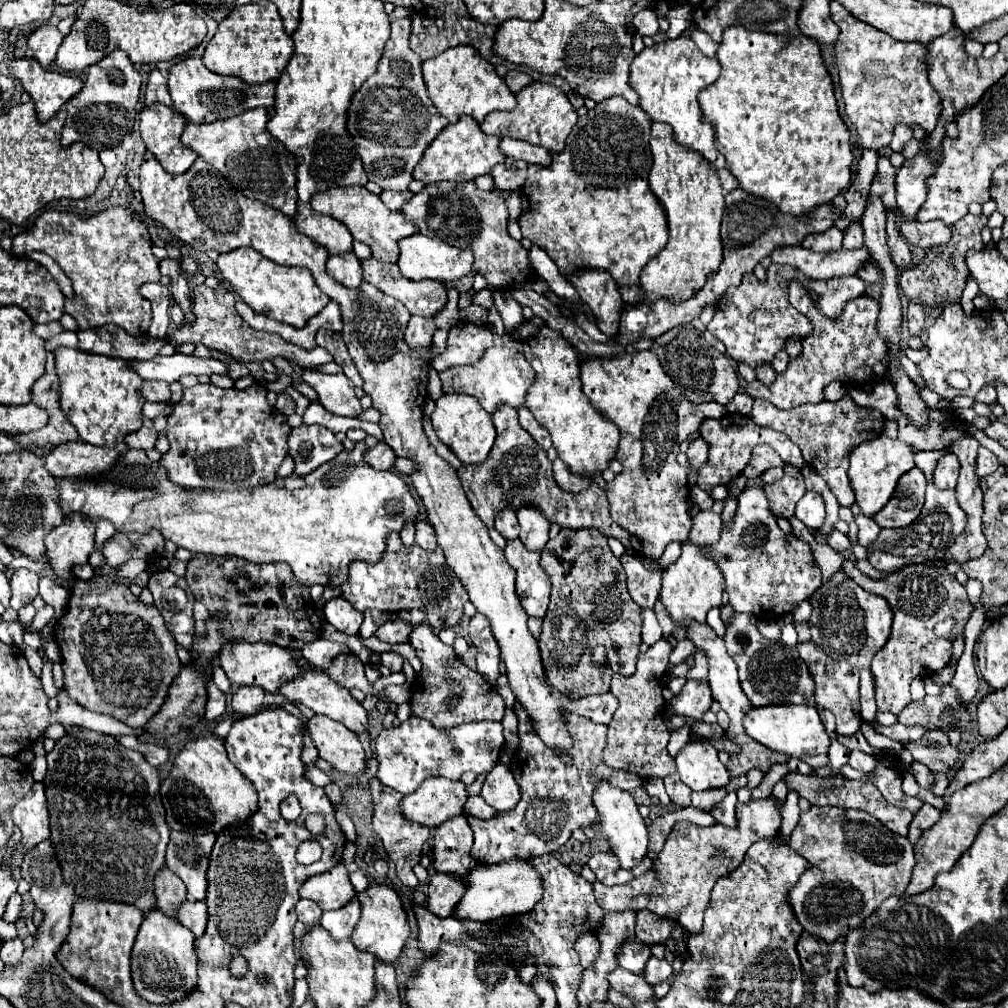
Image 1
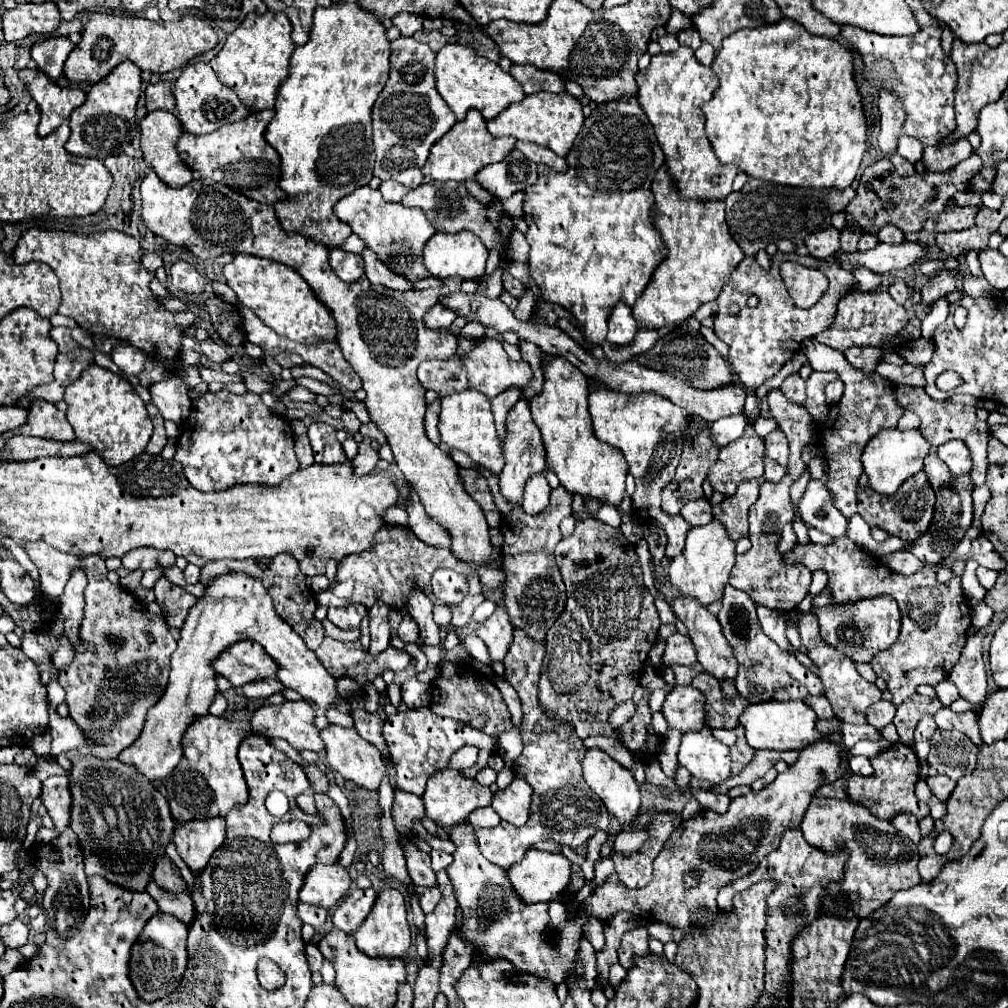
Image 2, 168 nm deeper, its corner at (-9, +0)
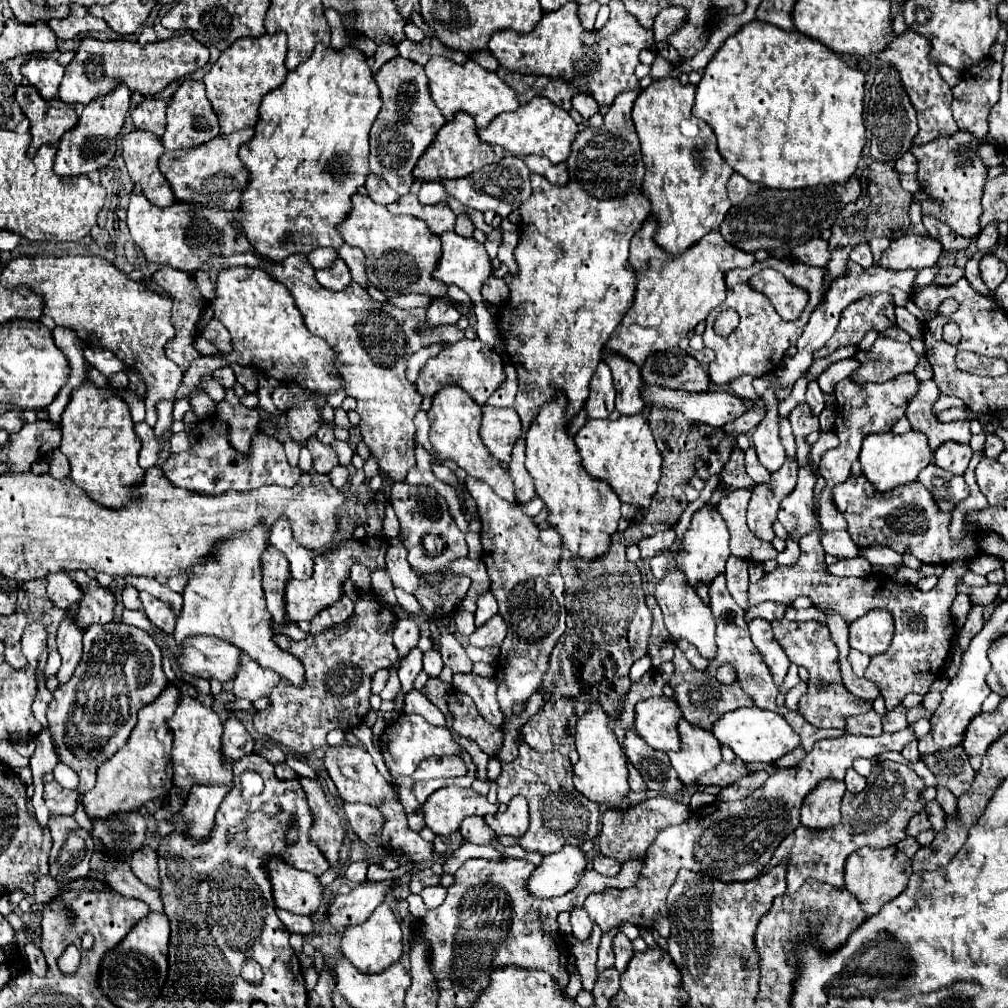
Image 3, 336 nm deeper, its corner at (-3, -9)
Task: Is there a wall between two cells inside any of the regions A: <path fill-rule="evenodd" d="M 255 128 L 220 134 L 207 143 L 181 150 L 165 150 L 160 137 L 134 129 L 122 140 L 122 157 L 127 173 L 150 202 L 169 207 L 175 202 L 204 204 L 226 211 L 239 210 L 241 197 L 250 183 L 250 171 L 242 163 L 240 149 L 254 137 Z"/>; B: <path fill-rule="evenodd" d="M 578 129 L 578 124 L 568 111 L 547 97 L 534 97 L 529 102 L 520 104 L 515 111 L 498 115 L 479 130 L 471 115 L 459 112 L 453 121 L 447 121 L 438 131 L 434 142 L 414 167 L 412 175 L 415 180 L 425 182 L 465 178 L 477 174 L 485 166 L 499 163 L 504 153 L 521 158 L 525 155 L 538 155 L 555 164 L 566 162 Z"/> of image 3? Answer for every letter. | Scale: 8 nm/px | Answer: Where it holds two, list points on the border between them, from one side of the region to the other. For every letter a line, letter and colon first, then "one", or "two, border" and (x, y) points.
A: two, border (165, 150), (158, 160), (159, 170), (169, 182), (177, 201)
B: two, border (478, 130), (477, 133), (481, 140), (490, 145), (500, 147), (504, 152)

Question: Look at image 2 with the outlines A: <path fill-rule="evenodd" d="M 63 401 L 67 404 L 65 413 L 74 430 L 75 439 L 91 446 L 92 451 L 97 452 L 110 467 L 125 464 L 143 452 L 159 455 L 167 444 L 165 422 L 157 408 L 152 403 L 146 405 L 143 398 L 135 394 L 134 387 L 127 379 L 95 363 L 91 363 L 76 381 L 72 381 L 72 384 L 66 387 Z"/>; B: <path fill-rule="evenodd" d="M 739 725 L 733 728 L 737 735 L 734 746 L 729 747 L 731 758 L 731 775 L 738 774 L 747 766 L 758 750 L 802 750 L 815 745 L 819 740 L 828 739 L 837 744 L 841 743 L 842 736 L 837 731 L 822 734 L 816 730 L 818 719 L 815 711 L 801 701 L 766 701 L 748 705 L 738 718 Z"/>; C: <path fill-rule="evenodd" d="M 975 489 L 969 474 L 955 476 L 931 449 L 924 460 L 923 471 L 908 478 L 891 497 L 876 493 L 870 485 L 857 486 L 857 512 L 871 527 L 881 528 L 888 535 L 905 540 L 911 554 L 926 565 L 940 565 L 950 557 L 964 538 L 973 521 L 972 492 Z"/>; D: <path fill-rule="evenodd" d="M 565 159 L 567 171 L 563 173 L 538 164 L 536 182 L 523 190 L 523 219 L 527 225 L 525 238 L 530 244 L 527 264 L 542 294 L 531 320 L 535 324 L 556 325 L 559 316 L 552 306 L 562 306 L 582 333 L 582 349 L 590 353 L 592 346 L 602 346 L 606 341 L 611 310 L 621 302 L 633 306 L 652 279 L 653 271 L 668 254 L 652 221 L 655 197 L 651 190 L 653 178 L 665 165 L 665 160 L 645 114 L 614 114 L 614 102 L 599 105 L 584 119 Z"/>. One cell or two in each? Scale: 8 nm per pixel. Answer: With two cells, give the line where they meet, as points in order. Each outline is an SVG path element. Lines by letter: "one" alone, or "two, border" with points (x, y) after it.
A: two, border (147, 405), (145, 407), (147, 415), (152, 422), (152, 432), (145, 446), (145, 451)
B: two, border (738, 725), (742, 727), (746, 741), (756, 750)
C: two, border (923, 470), (931, 485), (936, 501), (929, 528), (908, 544)
D: one

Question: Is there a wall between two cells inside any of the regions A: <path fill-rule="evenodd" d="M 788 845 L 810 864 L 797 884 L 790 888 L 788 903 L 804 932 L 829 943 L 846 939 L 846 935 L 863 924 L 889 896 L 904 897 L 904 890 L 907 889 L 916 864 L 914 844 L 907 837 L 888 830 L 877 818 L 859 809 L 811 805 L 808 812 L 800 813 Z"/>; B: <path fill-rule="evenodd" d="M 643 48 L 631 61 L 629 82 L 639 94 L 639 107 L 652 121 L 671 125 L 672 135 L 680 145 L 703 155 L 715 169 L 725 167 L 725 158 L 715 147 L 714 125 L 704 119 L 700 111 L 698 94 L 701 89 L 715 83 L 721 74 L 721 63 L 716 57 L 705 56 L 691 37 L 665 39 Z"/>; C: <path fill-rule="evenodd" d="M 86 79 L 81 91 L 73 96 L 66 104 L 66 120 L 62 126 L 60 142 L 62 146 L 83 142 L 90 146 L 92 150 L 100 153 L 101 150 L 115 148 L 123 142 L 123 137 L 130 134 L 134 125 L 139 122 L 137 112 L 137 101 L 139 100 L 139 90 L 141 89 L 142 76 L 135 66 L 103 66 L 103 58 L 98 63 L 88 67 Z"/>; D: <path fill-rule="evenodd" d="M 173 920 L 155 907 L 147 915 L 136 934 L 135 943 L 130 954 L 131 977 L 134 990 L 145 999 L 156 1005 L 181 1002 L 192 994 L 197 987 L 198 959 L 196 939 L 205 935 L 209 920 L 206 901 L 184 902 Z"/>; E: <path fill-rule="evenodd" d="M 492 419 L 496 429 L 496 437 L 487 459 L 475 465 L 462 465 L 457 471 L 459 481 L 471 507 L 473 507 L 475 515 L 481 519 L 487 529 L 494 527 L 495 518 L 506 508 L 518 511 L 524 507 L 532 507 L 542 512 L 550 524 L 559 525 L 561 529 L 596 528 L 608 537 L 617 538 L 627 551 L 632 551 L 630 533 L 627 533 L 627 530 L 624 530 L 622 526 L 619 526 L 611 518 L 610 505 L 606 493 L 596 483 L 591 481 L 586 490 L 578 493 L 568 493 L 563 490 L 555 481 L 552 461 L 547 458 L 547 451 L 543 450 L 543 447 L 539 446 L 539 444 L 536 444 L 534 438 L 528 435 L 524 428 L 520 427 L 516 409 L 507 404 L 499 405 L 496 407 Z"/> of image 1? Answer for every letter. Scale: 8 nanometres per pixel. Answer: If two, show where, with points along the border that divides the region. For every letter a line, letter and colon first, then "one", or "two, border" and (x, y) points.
A: one
B: one
C: one
D: two, border (177, 921), (184, 925), (196, 938)
E: one

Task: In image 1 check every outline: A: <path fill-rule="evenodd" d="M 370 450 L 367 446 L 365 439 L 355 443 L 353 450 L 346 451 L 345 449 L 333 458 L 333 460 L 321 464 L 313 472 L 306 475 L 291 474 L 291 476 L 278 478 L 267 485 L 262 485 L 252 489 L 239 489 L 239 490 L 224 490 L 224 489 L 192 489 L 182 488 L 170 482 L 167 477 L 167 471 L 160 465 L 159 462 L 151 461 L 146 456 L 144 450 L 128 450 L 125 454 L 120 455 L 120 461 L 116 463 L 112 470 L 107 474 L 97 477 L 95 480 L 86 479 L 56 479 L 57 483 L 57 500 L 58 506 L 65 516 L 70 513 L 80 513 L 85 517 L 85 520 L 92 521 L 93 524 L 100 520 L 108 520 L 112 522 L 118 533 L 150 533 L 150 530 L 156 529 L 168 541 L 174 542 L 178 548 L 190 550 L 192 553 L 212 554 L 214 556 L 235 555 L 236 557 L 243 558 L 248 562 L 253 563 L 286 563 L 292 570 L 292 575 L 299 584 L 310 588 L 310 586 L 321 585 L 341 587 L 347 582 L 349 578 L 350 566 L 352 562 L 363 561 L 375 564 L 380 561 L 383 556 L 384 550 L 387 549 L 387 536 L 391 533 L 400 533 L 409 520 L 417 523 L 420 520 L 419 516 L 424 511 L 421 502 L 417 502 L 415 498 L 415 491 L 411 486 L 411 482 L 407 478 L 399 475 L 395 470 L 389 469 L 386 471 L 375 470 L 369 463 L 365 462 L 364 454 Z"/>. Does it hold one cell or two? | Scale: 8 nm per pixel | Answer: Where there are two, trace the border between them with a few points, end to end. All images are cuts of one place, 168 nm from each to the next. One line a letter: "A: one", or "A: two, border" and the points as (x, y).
A: one

